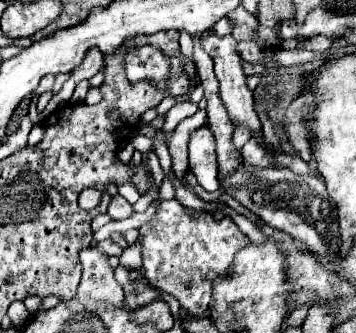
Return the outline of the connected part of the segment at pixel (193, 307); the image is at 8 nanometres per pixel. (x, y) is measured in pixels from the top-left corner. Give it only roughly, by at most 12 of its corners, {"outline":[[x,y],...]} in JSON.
{"outline":[[173,200],[139,228],[151,286],[203,316],[249,238]]}

